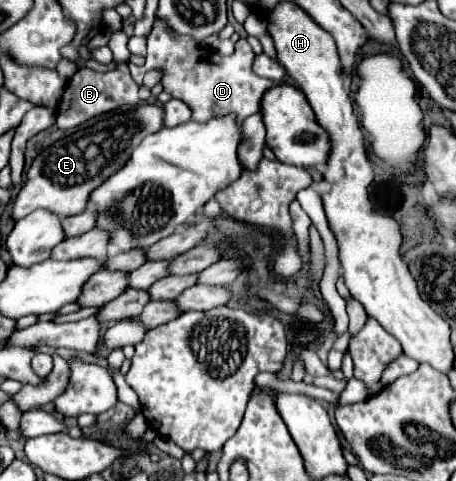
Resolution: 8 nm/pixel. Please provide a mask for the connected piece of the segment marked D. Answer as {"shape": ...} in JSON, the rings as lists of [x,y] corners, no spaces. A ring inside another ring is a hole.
{"shape":[[[155,21],[153,29],[149,33],[149,39],[147,39],[145,67],[147,69],[155,69],[155,67],[163,69],[163,81],[161,83],[163,83],[165,91],[171,93],[177,99],[185,99],[185,103],[193,109],[193,119],[195,121],[205,123],[211,117],[223,117],[227,113],[235,113],[235,115],[239,115],[239,123],[243,123],[243,119],[247,119],[249,115],[253,115],[261,109],[263,93],[275,85],[271,79],[263,79],[263,77],[253,73],[253,69],[251,69],[253,59],[255,59],[255,53],[251,49],[251,45],[247,43],[247,39],[237,41],[237,51],[233,55],[221,57],[217,53],[205,51],[203,45],[199,45],[197,41],[177,35],[175,31],[171,31],[171,27],[163,25],[163,21]]]}

